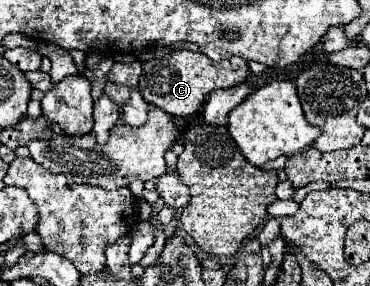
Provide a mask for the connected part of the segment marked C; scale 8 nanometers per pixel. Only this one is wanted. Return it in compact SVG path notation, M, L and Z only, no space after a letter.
M175 51L165 59L153 59L143 63L143 75L139 79L139 91L143 99L151 105L157 105L173 117L193 115L201 109L207 95L215 89L227 89L239 85L247 79L247 63L241 57L231 57L221 63L209 61L207 55L195 51Z

